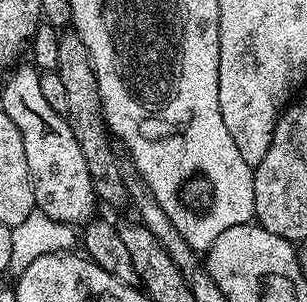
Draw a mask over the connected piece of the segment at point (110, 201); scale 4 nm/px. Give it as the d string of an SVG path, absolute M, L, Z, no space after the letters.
M67 31L59 38L59 68L57 70L61 83L65 83L65 92L69 107L65 114L69 127L85 155L85 167L89 167L89 179L93 179L93 191L100 202L119 209L128 204L125 175L119 171L119 163L111 151L109 130L103 120L103 104L99 98L99 88L95 82L95 72L87 49L81 43L79 34Z

